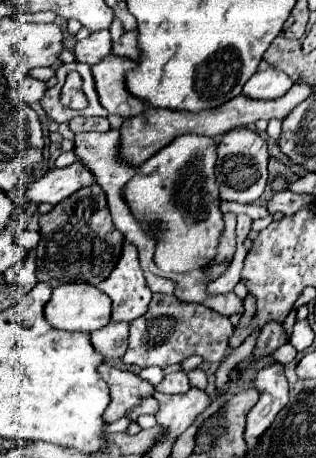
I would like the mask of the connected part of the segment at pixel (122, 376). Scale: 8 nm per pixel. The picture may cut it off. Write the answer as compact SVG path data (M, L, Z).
M102 362L98 366L98 372L110 384L110 396L112 396L112 402L104 412L106 422L116 422L118 418L126 416L134 406L138 406L142 398L154 396L158 392L152 382L140 378L134 372L110 366L108 362Z

